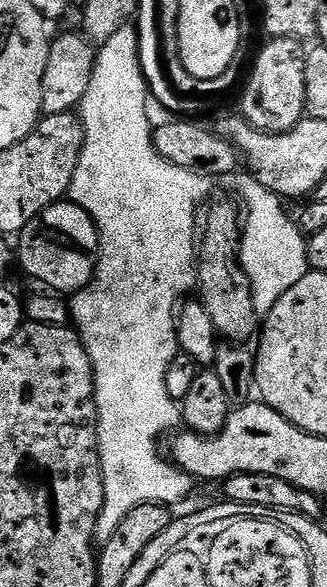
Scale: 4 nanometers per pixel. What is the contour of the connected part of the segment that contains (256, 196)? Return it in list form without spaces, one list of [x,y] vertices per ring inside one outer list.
[[[227,174],[224,182],[238,193],[237,201],[244,207],[244,233],[240,238],[242,271],[254,286],[254,302],[260,308],[269,308],[280,300],[280,296],[284,296],[284,292],[288,292],[288,288],[292,288],[292,284],[300,284],[310,270],[307,235],[303,234],[301,225],[295,219],[294,222],[290,219],[289,212],[282,207],[285,206],[283,199],[264,188],[264,184],[257,182],[253,174]]]

